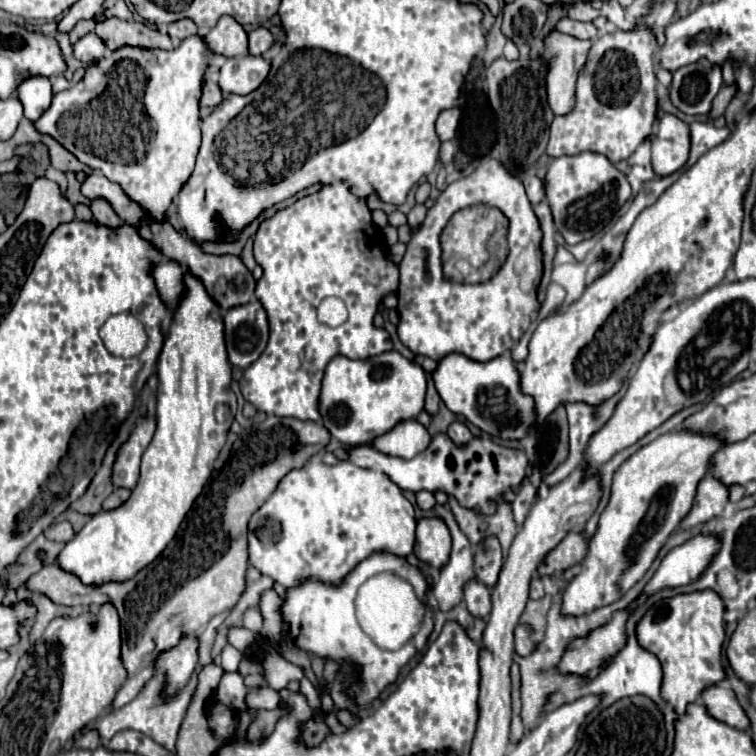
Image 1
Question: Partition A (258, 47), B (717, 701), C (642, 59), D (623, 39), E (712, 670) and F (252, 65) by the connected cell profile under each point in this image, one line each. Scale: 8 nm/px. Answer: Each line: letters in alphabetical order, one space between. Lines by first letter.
A
B
C D
E
F

